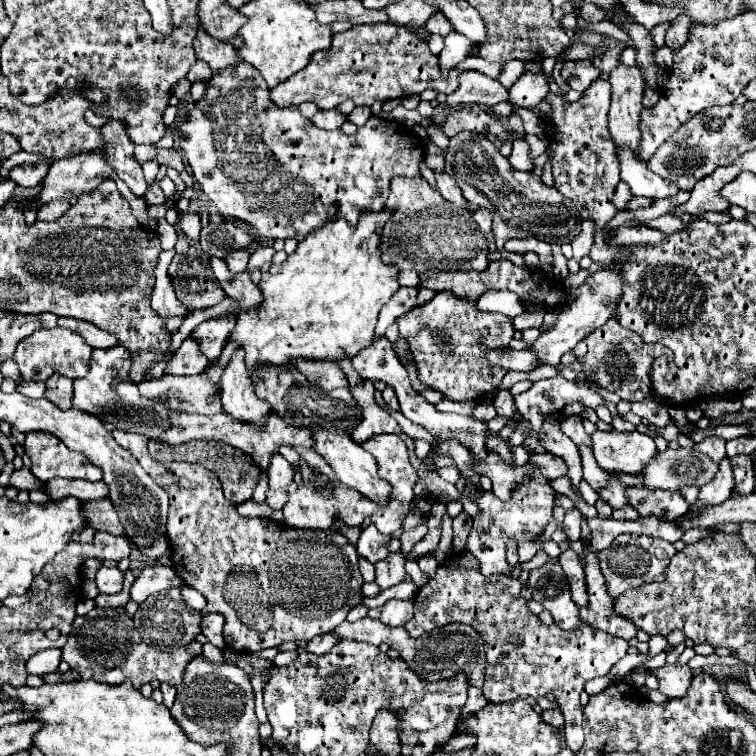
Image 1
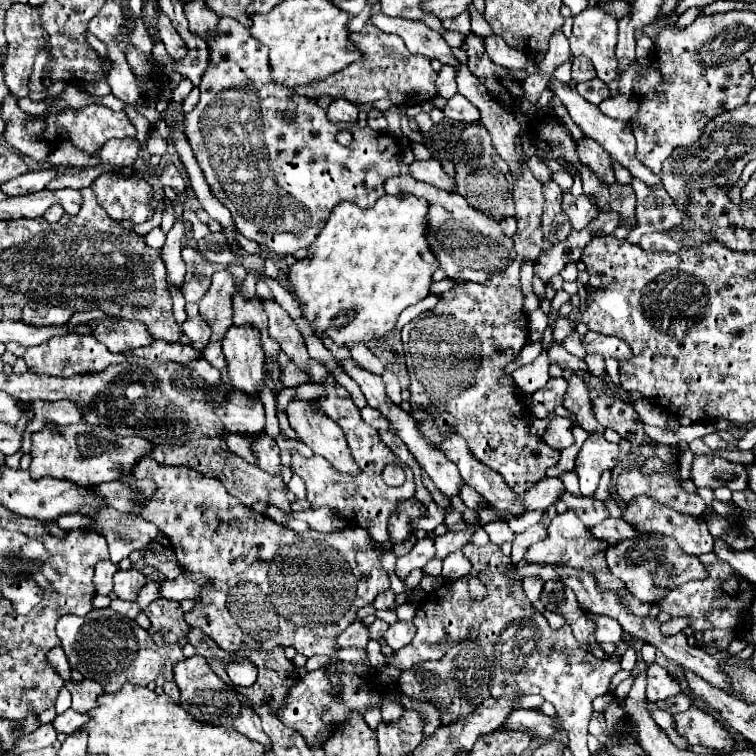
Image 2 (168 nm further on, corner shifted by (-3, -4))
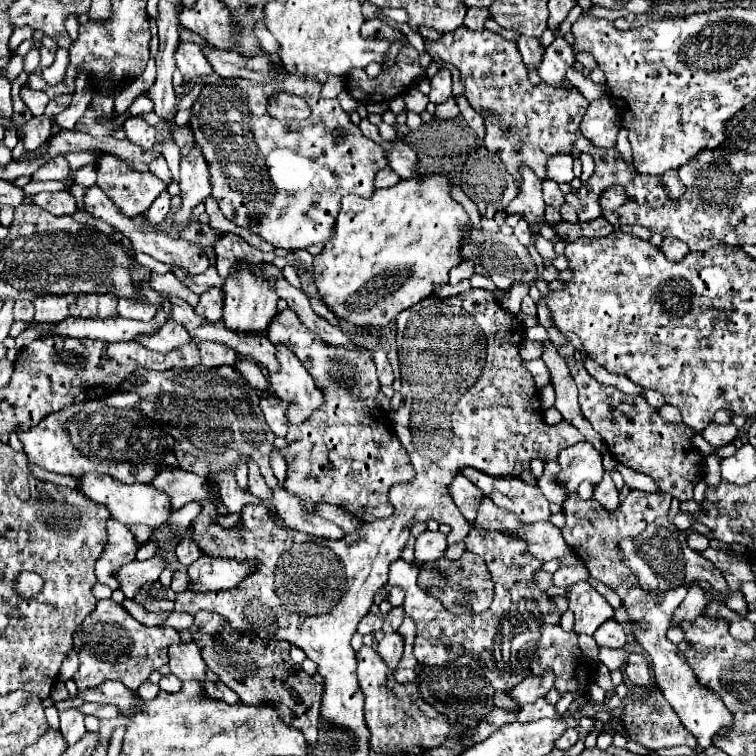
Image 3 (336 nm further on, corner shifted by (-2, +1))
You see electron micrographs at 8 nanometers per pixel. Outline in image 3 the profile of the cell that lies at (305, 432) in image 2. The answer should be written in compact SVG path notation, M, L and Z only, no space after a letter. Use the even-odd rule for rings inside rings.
M277 345L277 359L281 369L269 375L271 389L279 399L291 401L291 407L287 409L289 423L301 425L311 417L315 409L323 405L323 393L319 387L315 387L307 369L285 345Z

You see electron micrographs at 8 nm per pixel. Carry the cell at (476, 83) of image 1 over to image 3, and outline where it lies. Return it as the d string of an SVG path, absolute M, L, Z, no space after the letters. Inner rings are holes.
M451 97L451 99L447 99L447 101L443 101L443 103L439 103L437 105L437 111L435 111L435 117L439 117L439 119L451 119L451 117L457 117L457 99L455 97Z

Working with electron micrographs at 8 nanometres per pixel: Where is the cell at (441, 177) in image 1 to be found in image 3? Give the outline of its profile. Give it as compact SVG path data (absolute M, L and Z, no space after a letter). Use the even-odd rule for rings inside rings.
M395 139L395 147L387 153L387 159L389 159L389 167L401 175L401 179L413 179L413 177L421 177L421 171L419 171L419 157L417 153L401 143L399 139Z

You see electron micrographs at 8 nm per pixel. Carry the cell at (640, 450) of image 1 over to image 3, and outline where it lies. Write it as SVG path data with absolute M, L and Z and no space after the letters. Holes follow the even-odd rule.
M587 441L563 449L559 453L559 465L561 473L555 481L563 483L569 491L575 491L583 481L591 481L595 485L603 475L601 453Z

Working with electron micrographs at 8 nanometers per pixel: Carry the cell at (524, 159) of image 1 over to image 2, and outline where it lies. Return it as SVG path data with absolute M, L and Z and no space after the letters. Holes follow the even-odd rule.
M532 156L532 158L528 158L528 168L532 170L532 174L544 184L544 182L550 182L552 180L552 172L550 172L550 168L542 162L542 160L538 160L536 156Z

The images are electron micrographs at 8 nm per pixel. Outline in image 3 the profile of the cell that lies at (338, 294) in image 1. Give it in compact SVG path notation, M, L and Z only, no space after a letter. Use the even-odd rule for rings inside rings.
M425 175L417 185L413 179L403 179L395 187L377 189L369 199L359 195L345 195L341 199L341 209L335 219L335 227L331 229L331 237L315 259L317 271L313 279L319 297L337 315L339 323L359 323L361 347L365 347L365 343L375 343L377 333L387 331L401 311L429 297L437 285L447 283L447 271L461 263L459 247L469 239L469 217L465 209L451 199L449 189L451 181L447 175Z

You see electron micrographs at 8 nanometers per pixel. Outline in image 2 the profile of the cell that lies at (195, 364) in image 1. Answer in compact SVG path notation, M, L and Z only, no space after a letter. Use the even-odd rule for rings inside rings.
M202 316L188 318L182 324L182 332L192 340L192 348L200 348L200 352L204 350L204 344L208 344L210 340L210 326Z

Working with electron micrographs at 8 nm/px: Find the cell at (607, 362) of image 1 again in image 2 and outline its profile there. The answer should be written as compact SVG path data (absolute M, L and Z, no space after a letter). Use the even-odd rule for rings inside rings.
M588 332L582 340L582 346L586 352L594 352L600 356L612 356L616 360L628 360L628 356L632 354L632 350L628 348L628 344L616 340L614 336L600 336L596 332Z

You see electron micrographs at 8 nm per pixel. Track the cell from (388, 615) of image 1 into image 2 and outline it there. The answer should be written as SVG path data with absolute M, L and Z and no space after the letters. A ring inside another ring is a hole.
M396 622L388 628L388 632L384 634L384 640L392 650L400 650L414 638L414 632L416 628L412 622Z

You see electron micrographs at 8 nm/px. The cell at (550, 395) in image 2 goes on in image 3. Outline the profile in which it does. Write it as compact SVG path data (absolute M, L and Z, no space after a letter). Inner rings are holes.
M537 359L537 361L529 361L529 363L525 361L525 365L527 365L527 369L531 371L537 389L543 389L543 387L551 385L551 373L549 373L547 365L545 365L541 359Z

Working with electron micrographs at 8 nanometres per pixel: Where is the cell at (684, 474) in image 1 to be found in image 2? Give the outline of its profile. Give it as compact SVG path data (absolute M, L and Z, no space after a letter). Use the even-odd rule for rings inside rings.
M696 456L692 462L692 482L706 488L728 488L728 490L746 490L748 472L746 464L734 464L718 456Z

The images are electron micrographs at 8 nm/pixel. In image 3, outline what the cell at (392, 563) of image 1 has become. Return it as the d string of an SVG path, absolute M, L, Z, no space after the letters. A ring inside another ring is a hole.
M425 531L417 537L415 543L415 561L419 565L423 563L433 563L435 559L443 557L443 551L447 549L447 541L443 533L433 533L433 531Z

